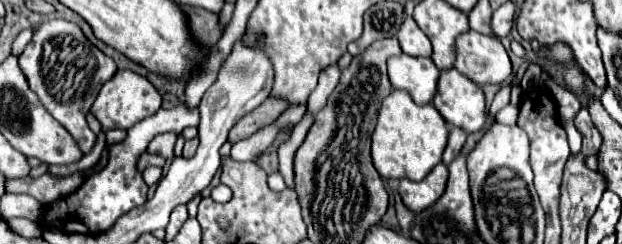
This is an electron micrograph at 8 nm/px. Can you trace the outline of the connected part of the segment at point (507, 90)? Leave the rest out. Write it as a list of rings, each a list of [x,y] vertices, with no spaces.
[[[506,85],[502,86],[496,96],[493,99],[493,102],[489,109],[489,114],[491,117],[492,122],[494,122],[495,116],[497,111],[501,110],[504,105],[508,105],[510,102],[510,96],[511,96],[511,86]]]

